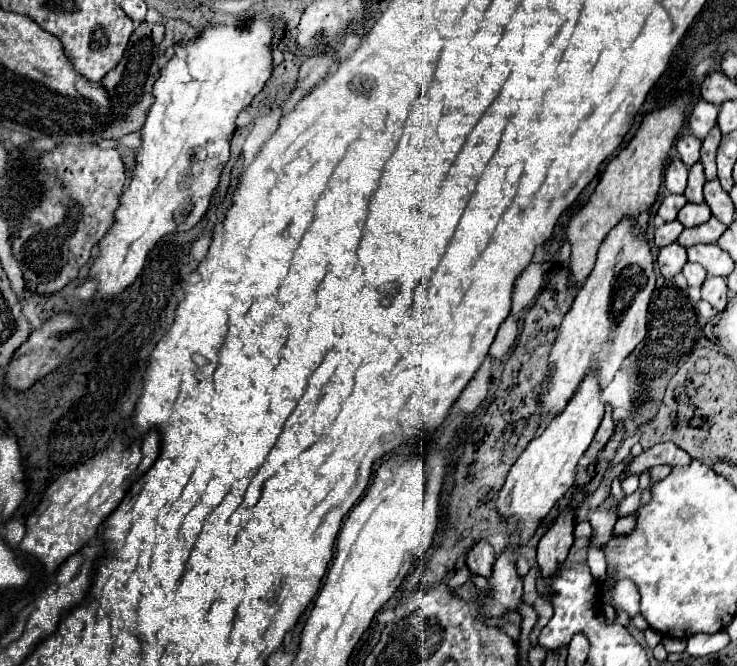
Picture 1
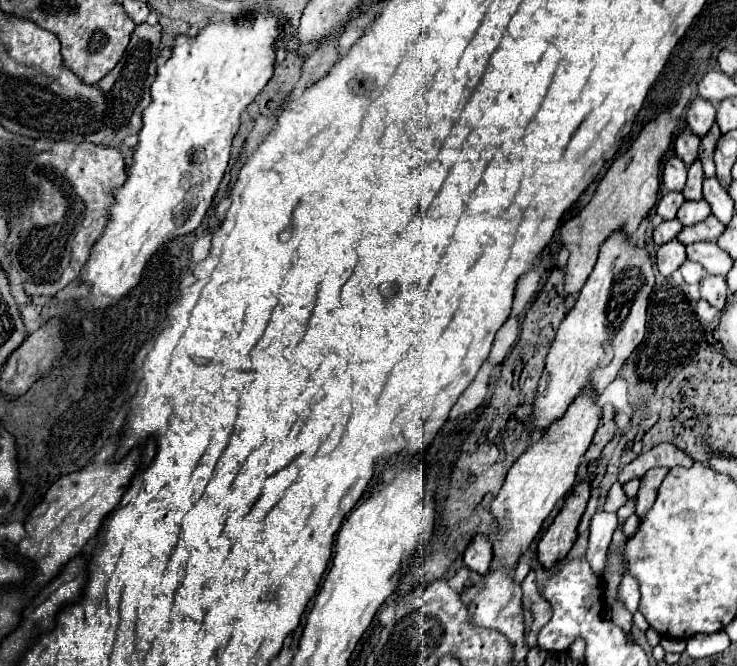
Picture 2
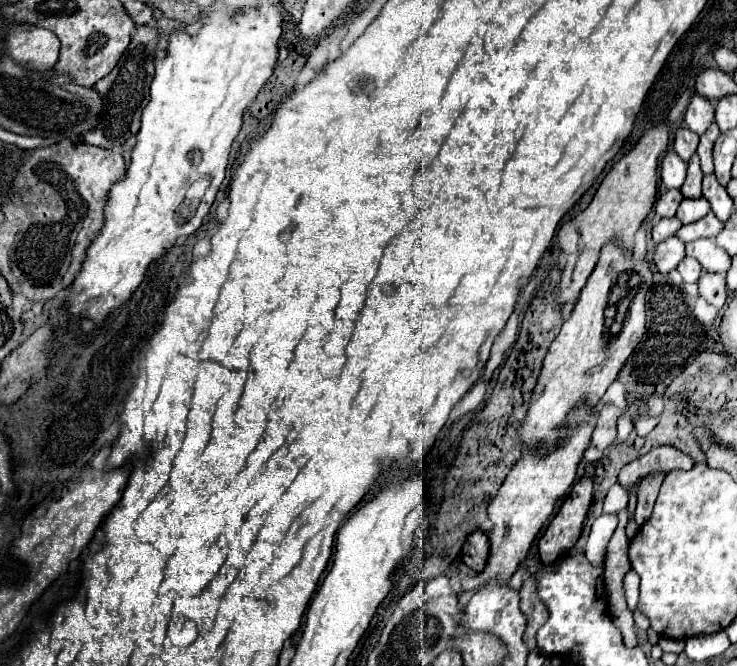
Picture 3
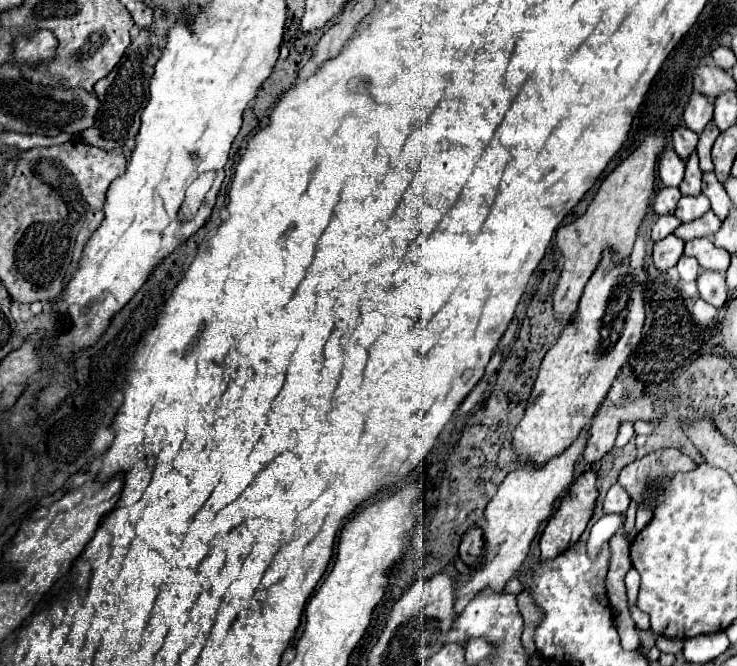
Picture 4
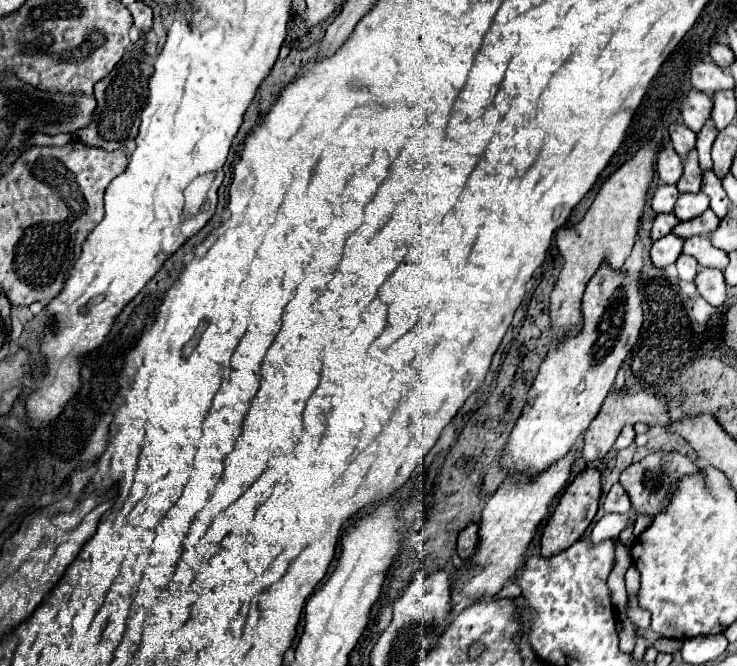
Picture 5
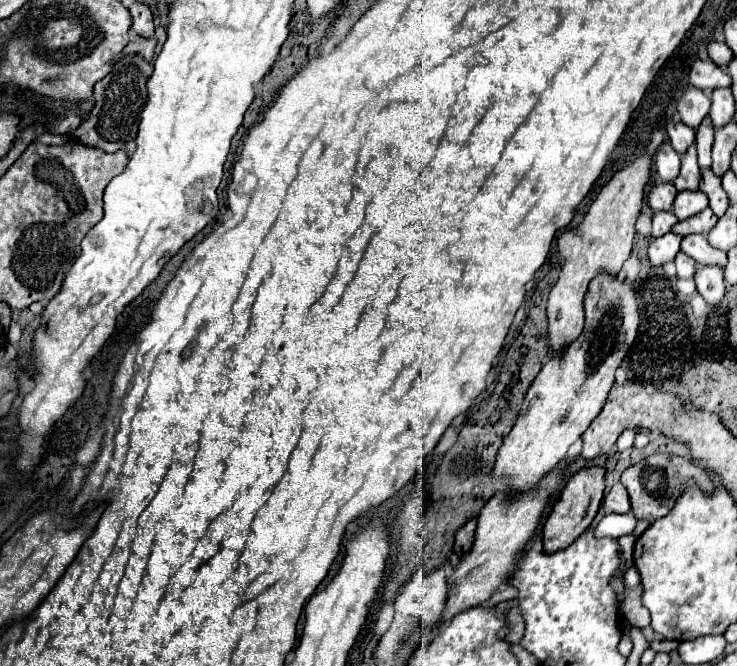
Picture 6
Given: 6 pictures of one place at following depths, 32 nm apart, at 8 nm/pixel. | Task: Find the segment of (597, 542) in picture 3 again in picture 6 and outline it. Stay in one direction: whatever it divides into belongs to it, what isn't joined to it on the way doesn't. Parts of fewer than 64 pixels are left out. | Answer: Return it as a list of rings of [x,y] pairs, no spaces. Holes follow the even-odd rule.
[[[628,512],[628,514],[606,514],[594,528],[594,536],[596,538],[620,538],[624,532],[632,534],[636,526],[636,518]]]

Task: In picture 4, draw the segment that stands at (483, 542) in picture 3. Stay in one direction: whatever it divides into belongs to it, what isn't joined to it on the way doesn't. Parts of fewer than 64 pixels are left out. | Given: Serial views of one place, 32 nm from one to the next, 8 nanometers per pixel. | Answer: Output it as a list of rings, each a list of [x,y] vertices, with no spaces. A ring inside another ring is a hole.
[[[472,528],[462,536],[458,554],[460,554],[460,560],[470,568],[476,568],[480,564],[484,554],[484,534],[480,528]]]

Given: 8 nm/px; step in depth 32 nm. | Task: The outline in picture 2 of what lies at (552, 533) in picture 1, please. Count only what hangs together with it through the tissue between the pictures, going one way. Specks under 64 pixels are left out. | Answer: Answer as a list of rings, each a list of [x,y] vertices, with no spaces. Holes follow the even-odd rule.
[[[576,484],[566,500],[566,506],[560,510],[560,514],[554,518],[550,528],[540,538],[538,562],[542,564],[544,570],[552,570],[560,560],[566,558],[568,550],[576,540],[576,528],[588,498],[590,498],[590,486]]]

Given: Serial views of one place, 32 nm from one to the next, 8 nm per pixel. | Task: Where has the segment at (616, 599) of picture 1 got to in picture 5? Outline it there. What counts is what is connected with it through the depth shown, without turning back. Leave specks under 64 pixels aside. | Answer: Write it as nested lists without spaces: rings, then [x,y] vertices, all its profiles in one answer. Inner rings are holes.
[[[632,565],[625,574],[625,586],[629,597],[637,594],[640,588],[640,573]]]

